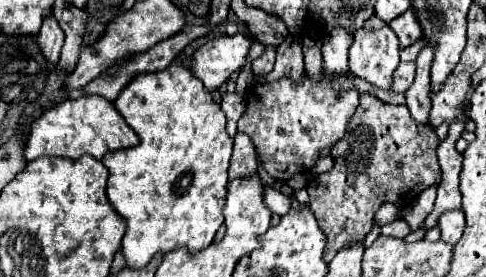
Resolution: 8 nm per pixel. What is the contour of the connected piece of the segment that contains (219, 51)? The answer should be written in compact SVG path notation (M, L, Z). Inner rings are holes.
M246 33L210 39L194 51L190 69L204 83L204 87L214 93L234 71L244 67L250 43L252 39Z

